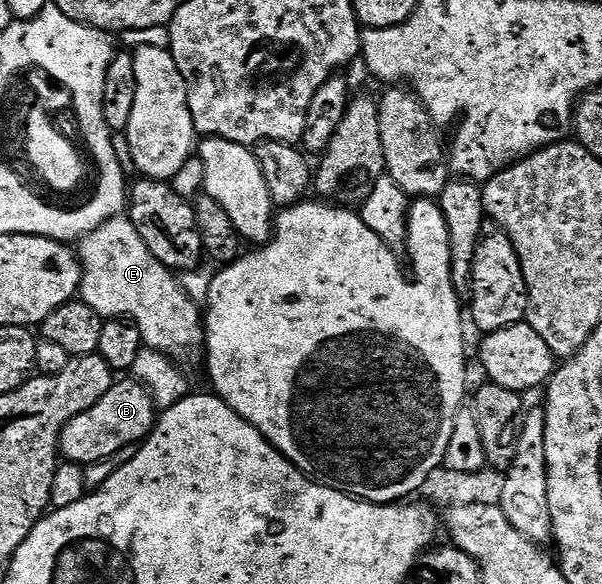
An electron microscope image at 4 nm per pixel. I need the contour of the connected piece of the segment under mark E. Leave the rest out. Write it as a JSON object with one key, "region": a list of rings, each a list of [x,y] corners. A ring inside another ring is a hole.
{"region":[[[109,216],[103,224],[85,234],[78,242],[78,257],[80,260],[80,292],[79,297],[87,306],[94,308],[101,318],[127,318],[140,329],[140,335],[145,347],[158,350],[173,359],[180,360],[183,354],[192,354],[196,346],[203,347],[204,319],[197,299],[191,298],[185,292],[181,279],[173,271],[161,264],[146,248],[146,241],[138,234],[128,216]]]}

